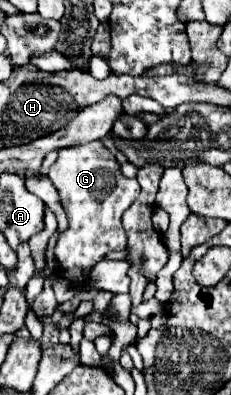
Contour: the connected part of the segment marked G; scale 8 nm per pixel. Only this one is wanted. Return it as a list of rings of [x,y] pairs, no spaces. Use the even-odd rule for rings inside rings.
[[[93,140],[75,148],[61,148],[47,176],[59,190],[69,220],[69,228],[59,236],[55,246],[55,258],[59,262],[57,274],[73,284],[83,284],[89,278],[91,268],[107,252],[125,248],[127,236],[121,226],[121,214],[139,196],[139,182],[121,172],[117,158],[103,140]]]

